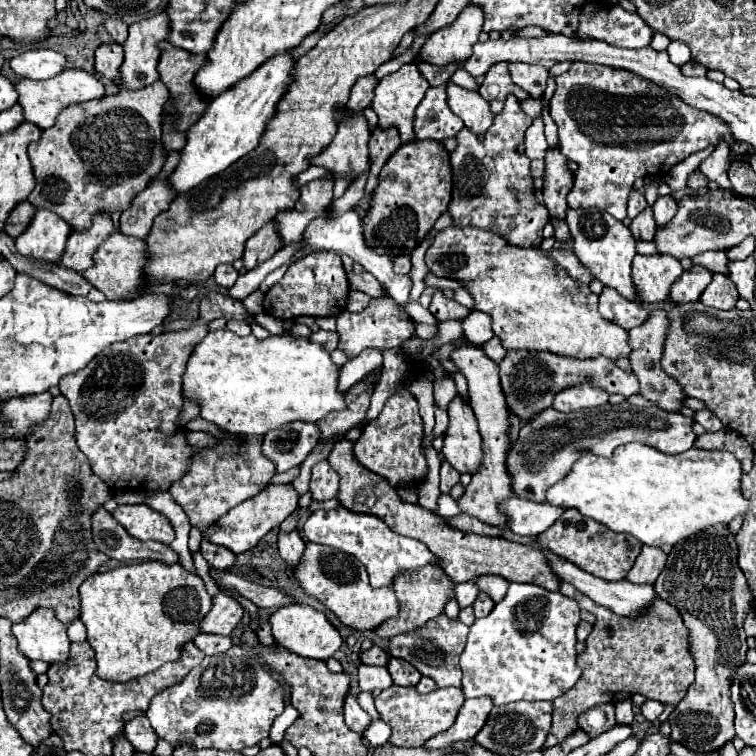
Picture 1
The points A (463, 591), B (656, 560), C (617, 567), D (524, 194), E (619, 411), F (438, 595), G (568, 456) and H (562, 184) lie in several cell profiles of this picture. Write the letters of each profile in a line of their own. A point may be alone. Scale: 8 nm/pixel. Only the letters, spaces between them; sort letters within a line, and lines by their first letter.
A
B
C
D
E G
F
H

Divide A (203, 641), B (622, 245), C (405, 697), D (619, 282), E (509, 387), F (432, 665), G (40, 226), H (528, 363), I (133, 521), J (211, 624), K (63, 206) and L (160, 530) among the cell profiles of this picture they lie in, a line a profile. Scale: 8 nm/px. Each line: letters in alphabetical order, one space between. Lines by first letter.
A
B D
C
E H
F
G
I L
J
K

